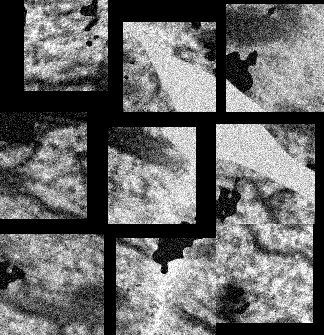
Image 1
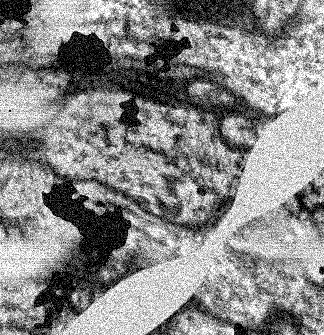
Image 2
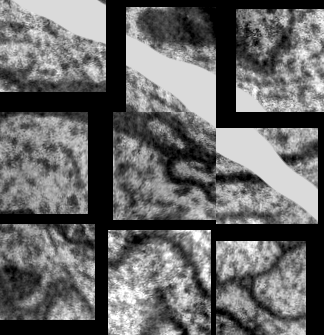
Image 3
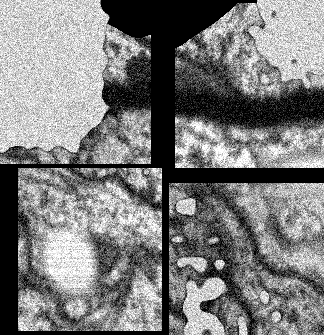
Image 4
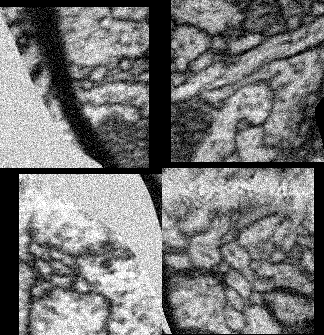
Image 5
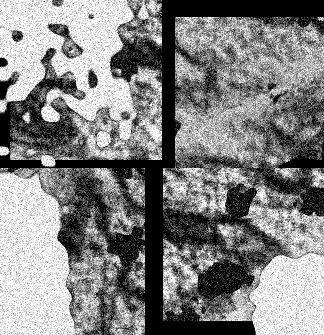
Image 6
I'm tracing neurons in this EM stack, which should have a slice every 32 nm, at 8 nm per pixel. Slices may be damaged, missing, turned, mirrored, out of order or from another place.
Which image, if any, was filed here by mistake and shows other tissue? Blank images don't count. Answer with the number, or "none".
5

